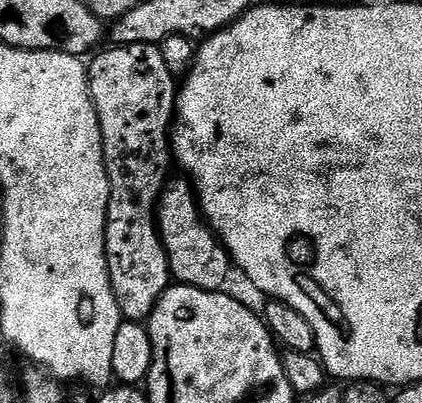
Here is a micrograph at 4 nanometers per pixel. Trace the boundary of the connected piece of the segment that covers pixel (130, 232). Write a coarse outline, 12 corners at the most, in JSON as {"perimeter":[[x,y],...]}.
{"perimeter":[[160,45],[87,66],[122,319],[171,285],[155,211],[179,82]]}

